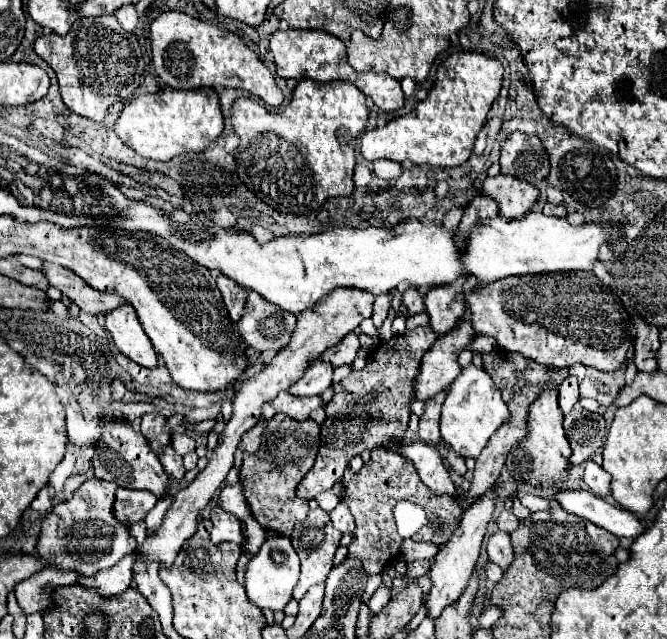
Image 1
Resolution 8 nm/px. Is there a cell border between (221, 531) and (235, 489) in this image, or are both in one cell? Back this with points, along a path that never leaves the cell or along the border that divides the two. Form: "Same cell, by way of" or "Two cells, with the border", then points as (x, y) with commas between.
Two cells, with the border (217, 503), (224, 510), (226, 510), (226, 512), (231, 512), (232, 514), (234, 514), (234, 516), (237, 516), (242, 522)

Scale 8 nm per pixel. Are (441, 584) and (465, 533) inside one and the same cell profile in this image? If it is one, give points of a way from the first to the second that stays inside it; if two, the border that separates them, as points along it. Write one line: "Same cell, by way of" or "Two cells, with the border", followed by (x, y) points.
Same cell, by way of (458, 548)

